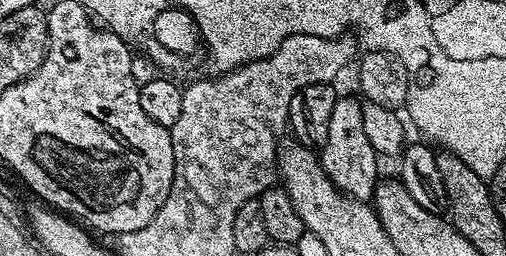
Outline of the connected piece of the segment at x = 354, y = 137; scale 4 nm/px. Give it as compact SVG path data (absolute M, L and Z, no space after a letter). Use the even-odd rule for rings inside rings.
M336 98L333 117L329 117L329 137L325 137L321 148L321 162L335 188L353 199L367 201L374 196L375 184L380 182L381 159L375 154L373 145L369 145L369 136L365 133L363 120L363 103L356 99Z

